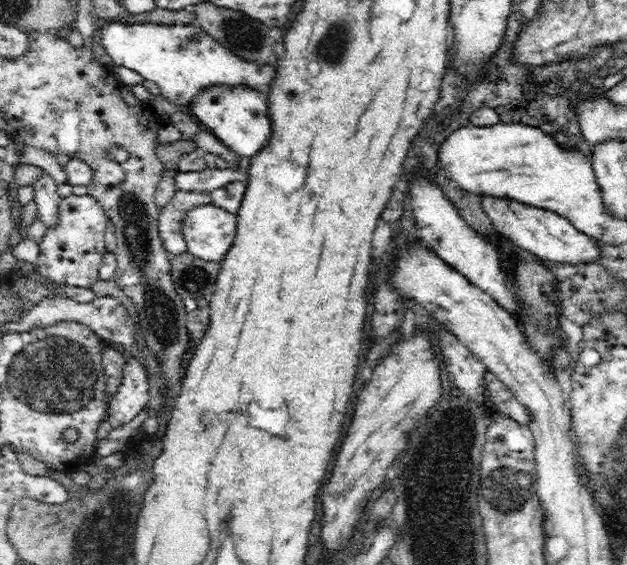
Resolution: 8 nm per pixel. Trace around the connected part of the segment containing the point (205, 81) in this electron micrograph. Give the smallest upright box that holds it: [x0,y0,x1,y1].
[99,20,275,109]

